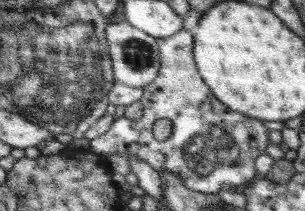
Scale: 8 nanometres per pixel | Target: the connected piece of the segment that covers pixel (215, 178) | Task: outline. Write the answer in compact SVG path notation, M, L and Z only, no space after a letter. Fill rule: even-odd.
M181 29L179 32L165 38L156 39L160 54L160 67L153 82L144 87L144 97L140 100L146 108L145 117L132 123L116 123L107 134L90 141L89 152L96 155L133 155L143 159L151 165L159 174L165 170L172 172L183 181L186 188L201 193L219 194L230 187L242 189L254 182L256 170L255 160L265 154L269 141L269 129L261 120L235 112L224 102L217 100L212 89L205 84L195 61L195 34L193 31ZM168 118L173 123L173 132L167 140L159 142L153 135L153 126L157 120Z

